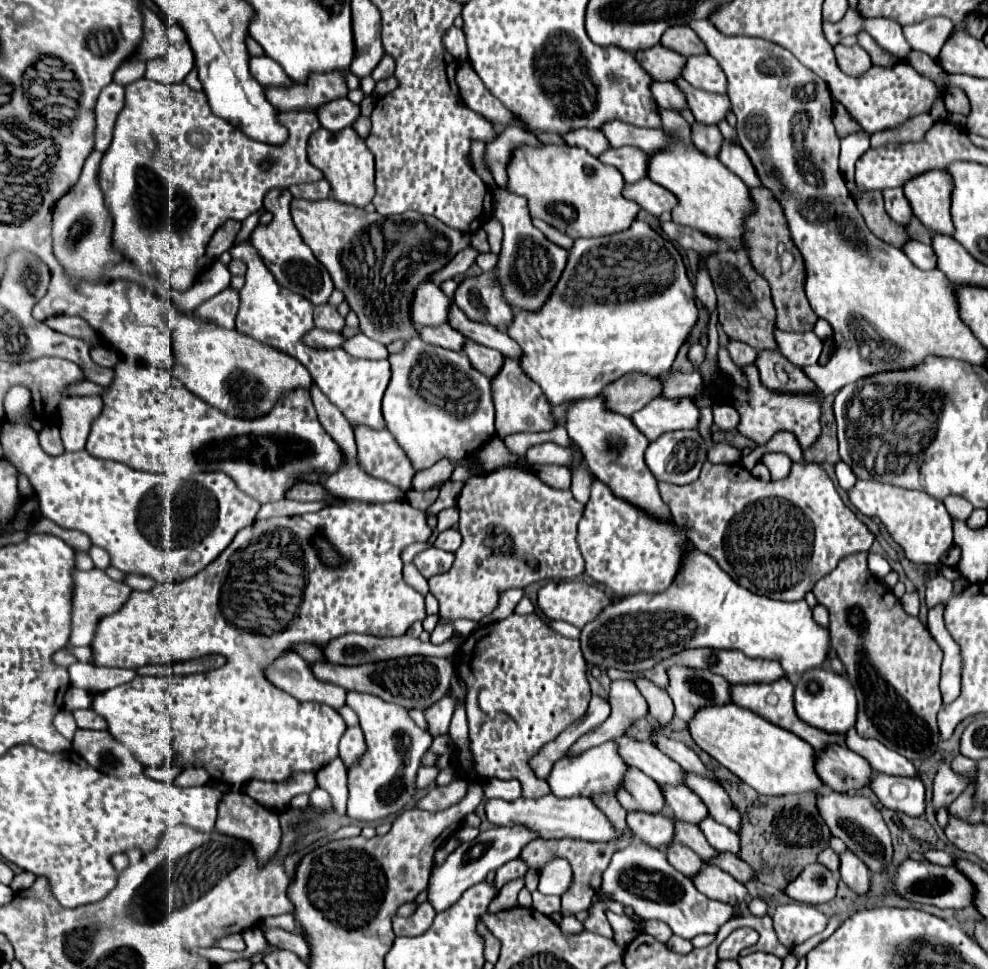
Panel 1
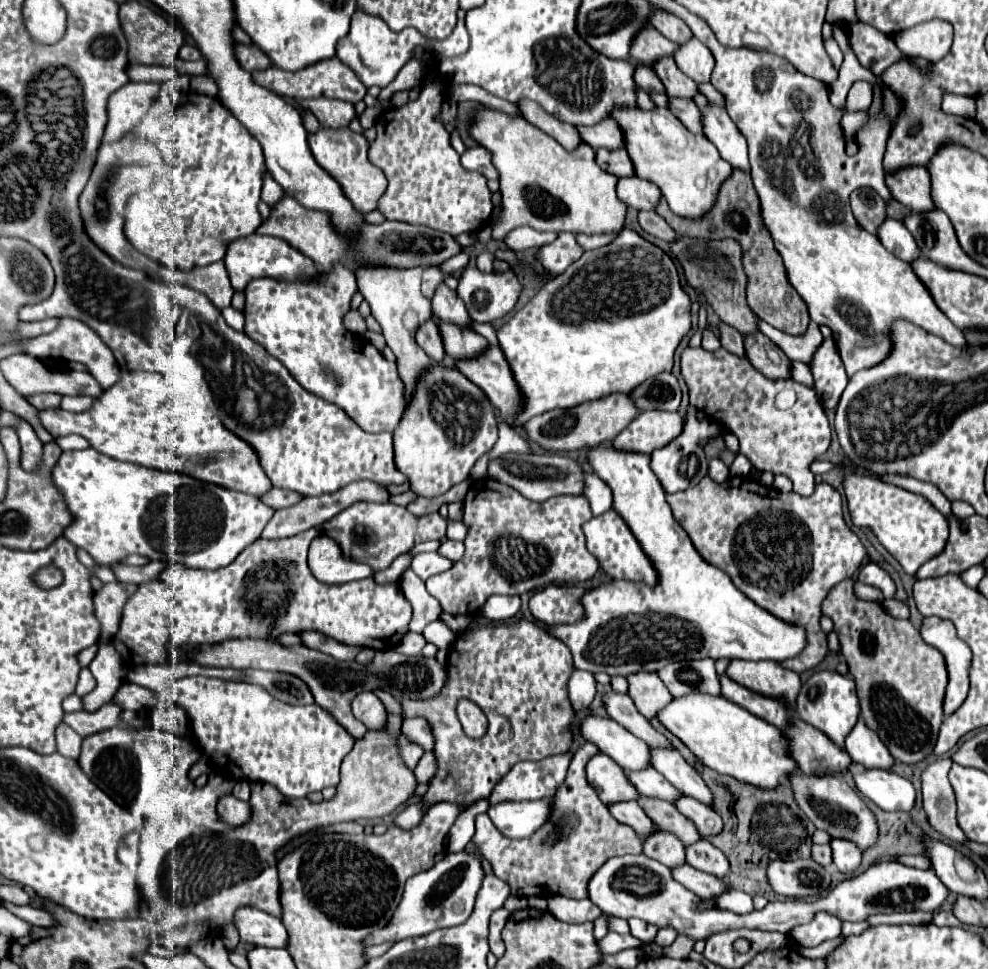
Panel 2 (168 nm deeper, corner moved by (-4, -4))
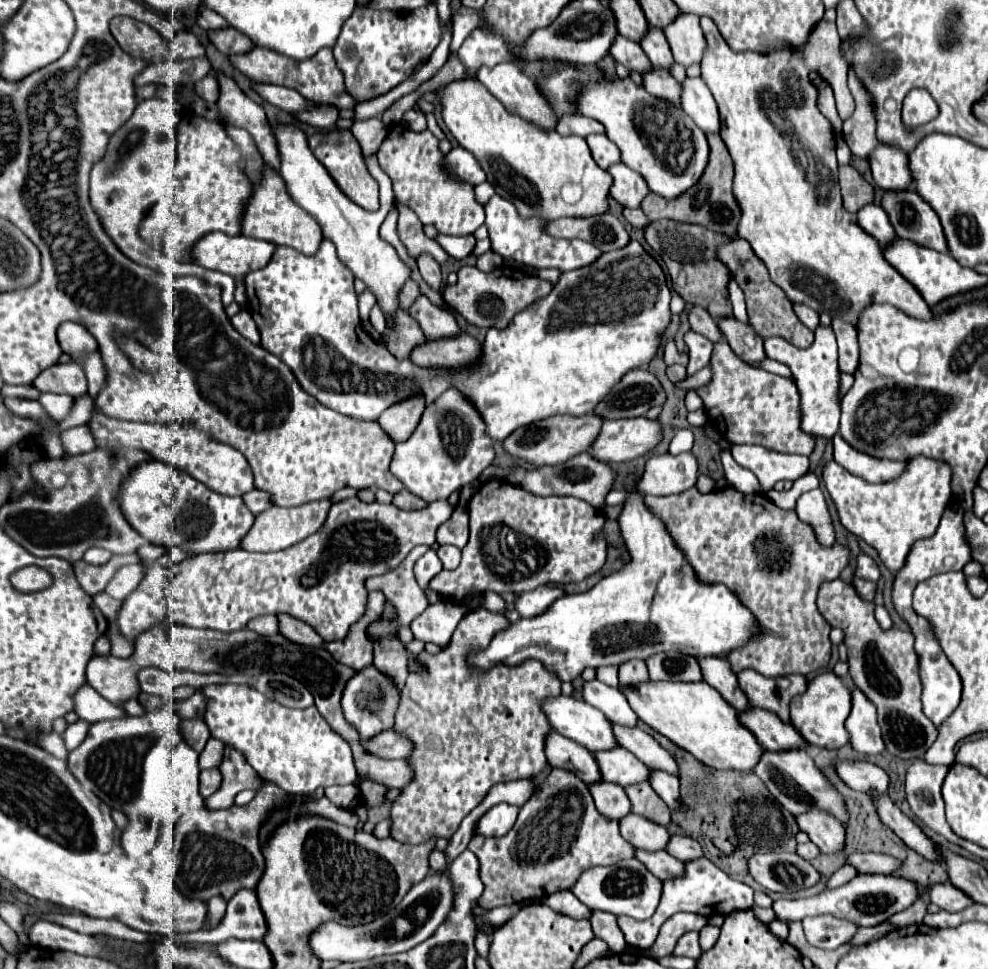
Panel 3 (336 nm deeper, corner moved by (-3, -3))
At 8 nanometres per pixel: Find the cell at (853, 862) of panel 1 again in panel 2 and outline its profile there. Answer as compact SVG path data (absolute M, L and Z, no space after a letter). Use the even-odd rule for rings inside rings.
M831 838L829 846L833 850L833 864L841 872L849 874L849 872L853 872L859 866L859 862L861 862L861 850L857 848L857 844L853 844L851 840Z

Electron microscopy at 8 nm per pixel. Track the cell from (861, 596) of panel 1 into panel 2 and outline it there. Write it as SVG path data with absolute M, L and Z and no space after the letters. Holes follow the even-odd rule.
M851 578L841 580L829 590L827 598L823 600L823 614L829 616L835 624L835 632L841 642L841 652L857 684L857 698L865 724L869 724L869 728L877 732L891 756L903 764L915 764L931 756L943 720L943 694L947 686L947 668L941 652L929 648L921 640L919 630L915 630L909 620L897 620L889 616L879 602L859 600L853 592Z

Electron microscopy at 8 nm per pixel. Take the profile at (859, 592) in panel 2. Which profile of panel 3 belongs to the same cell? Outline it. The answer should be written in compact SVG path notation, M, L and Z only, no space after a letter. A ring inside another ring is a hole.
M854 577L854 589L856 589L858 597L864 601L874 601L874 597L876 597L876 583L862 581L862 579Z

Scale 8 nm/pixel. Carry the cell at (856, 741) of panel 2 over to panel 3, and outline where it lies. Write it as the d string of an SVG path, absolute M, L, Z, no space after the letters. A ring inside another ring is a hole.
M860 689L852 691L852 711L846 719L846 727L850 733L850 745L856 753L878 755L886 749L880 725L876 721L876 707L868 701L868 697L864 697Z

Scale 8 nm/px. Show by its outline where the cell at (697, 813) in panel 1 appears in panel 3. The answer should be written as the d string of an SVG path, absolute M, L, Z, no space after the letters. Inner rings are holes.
M612 749L612 751L598 751L596 755L600 773L604 781L610 781L620 787L628 787L632 783L648 781L648 767L640 763L630 751L626 749Z

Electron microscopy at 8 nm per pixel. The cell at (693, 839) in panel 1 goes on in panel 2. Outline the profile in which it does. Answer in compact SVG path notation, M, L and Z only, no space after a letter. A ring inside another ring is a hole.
M639 796L637 804L645 810L645 814L653 820L657 828L673 832L685 846L701 838L697 828L693 828L693 824L689 824L689 820L685 820L685 816L681 816L681 812L677 812L677 808L673 808L671 802L651 796Z

